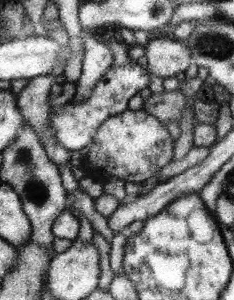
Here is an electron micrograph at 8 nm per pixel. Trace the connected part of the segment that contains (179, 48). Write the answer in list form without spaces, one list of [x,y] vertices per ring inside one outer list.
[[[173,37],[151,39],[145,46],[145,52],[149,74],[157,78],[165,79],[193,71],[189,47]]]

